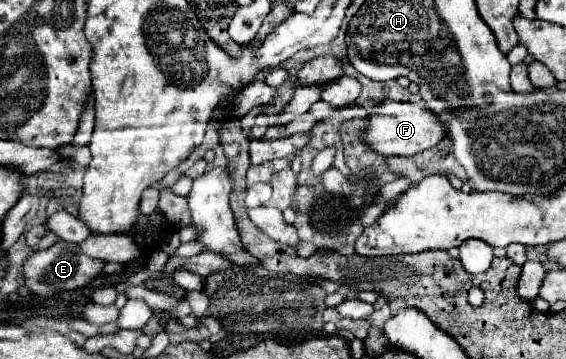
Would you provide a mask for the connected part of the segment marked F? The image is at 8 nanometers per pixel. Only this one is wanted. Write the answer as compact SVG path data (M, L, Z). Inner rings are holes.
M382 101L382 105L374 107L374 115L368 119L368 131L364 133L364 141L378 151L380 155L416 155L440 143L446 137L446 127L430 109L418 103L400 103L400 101Z

